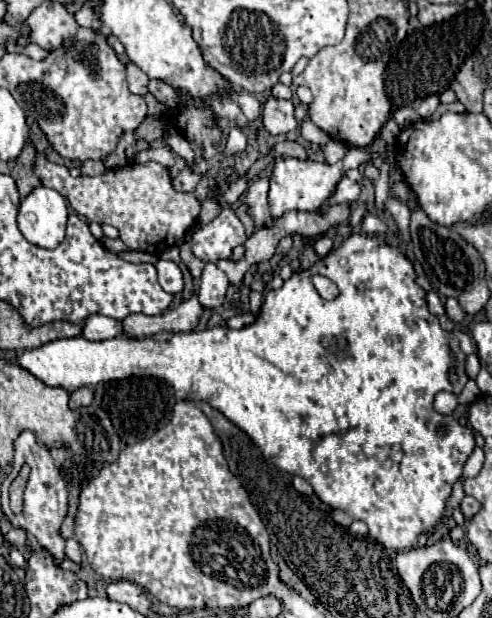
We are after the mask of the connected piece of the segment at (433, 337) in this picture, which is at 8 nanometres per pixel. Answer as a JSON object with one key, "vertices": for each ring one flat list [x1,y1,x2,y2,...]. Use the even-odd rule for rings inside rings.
{"vertices":[[352,232,336,250,332,250,324,260,320,260,312,268,292,274,280,290,270,290,264,298,264,304,260,308,258,318,242,330,230,330,230,328,216,326,216,328,208,328,204,332,194,330,194,332,186,332,186,334,172,334,168,340,156,340,156,338,140,338,138,340,138,338,130,338,130,336,116,336,112,340,92,342,86,338,62,338,62,340,46,342,34,350,26,350,16,360,18,366,22,366,24,370,28,370,36,378,40,378,44,384,60,386,68,392,74,392,74,390,90,386,90,384,112,382,112,380,120,380,120,378,132,378,132,376,134,378,150,378,150,376,154,376,154,378,160,378,160,382,164,382,166,386,172,386,178,400,198,402,198,398,200,398,200,400,208,402,212,408,220,410,230,422,240,426,240,430,244,430,252,438,252,442,256,442,256,446,262,450,264,458,268,458,278,470,308,480,310,486,314,488,316,496,324,504,346,512,354,520,366,522,372,538,376,538,384,548,398,550,398,552,410,550,422,532,432,534,438,526,444,524,444,510,446,510,448,498,452,496,452,486,456,484,456,480,462,478,462,468,476,446,472,430,466,430,458,424,458,418,462,414,466,414,466,410,468,410,464,404,458,406,452,416,440,416,432,410,432,400,438,392,446,390,452,394,460,394,464,390,464,384,468,382,468,376,464,372,464,362,466,362,466,356,460,350,458,340,452,334,444,332,438,324,438,318,428,312,426,292,416,284,416,272,414,272,412,262,398,248,394,248,386,242,378,242,376,236,366,236,366,234,356,234,356,232],[314,274,322,274,322,276,334,278,334,282,340,280,338,284,344,284,342,288,338,288,340,294,332,302,324,300,324,304,322,304,322,298,312,284],[410,316,416,316,416,320,412,324,408,324],[452,368,458,370,456,384,450,382]]}

